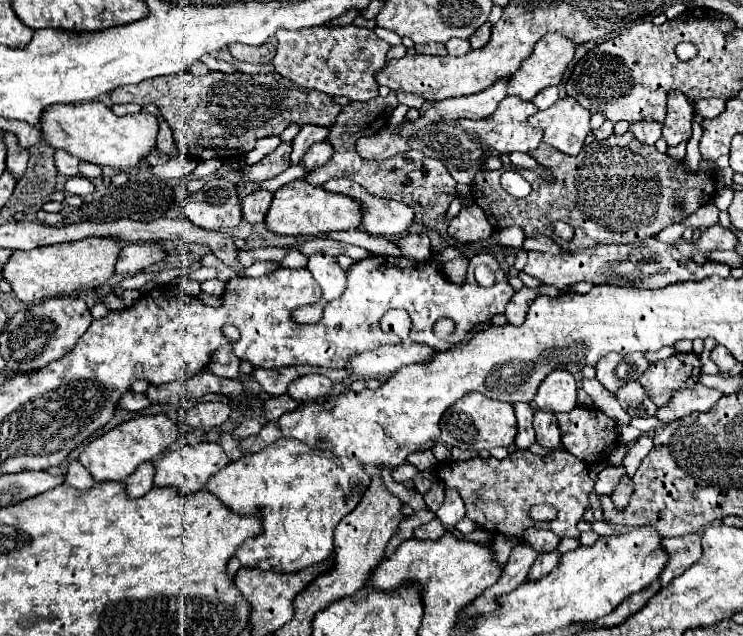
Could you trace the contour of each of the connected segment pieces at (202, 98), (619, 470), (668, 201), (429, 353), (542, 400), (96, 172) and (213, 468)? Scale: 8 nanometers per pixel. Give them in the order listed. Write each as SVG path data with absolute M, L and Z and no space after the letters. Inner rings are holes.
M180 72L174 76L150 78L140 84L118 86L110 94L112 104L156 104L164 120L168 122L173 139L178 147L177 153L196 160L220 158L228 160L234 156L242 156L254 150L258 138L278 136L282 130L296 122L316 124L316 126L332 126L336 122L340 104L334 102L332 96L322 92L306 92L294 84L290 84L278 72L268 74L224 74L224 72L208 72L206 76L194 76L190 72Z
M608 466L602 472L598 472L596 484L594 484L594 492L596 494L610 494L616 484L620 482L620 478L626 476L626 470L622 466Z
M630 130L624 134L614 132L606 140L586 144L578 156L566 156L542 142L532 152L532 158L554 176L554 182L542 180L532 170L510 166L532 184L532 192L526 198L514 198L500 186L504 168L494 172L480 168L472 184L472 198L484 208L488 222L496 230L520 226L524 234L546 234L568 250L592 244L630 244L656 236L666 226L682 222L696 212L704 196L714 196L716 192L716 176L712 176L708 160L700 160L696 172L686 172L684 162L658 152L656 146L636 140ZM556 220L574 228L572 240L562 240L554 234L552 222Z
M404 338L400 344L394 346L382 346L364 354L358 354L348 362L346 368L352 368L356 378L376 378L376 376L392 376L402 366L410 364L426 364L430 362L438 350L412 342L410 338Z
M556 370L542 380L532 402L538 410L570 412L576 406L576 390L574 376L568 370Z
M80 162L80 176L88 178L88 180L94 180L98 176L102 176L102 168L96 164L88 164L88 162Z
M200 442L196 446L184 446L180 450L174 450L170 454L164 454L158 462L156 462L156 476L154 476L154 484L156 486L174 486L178 488L178 492L182 496L190 496L202 488L206 488L206 482L212 474L216 474L218 470L228 466L228 456L222 450L220 444L216 442Z

